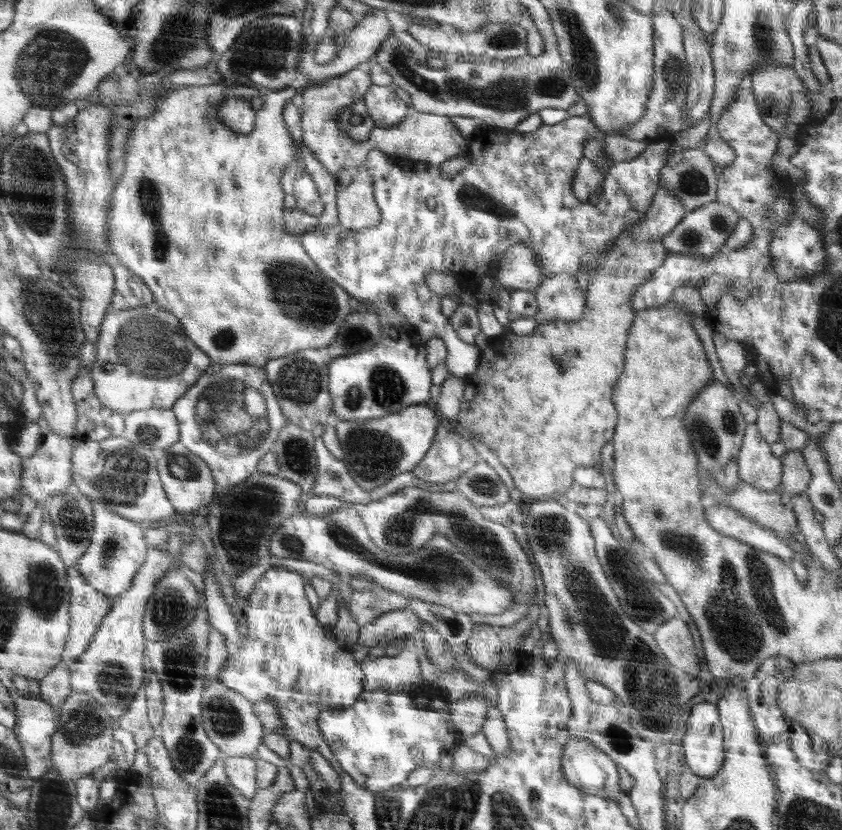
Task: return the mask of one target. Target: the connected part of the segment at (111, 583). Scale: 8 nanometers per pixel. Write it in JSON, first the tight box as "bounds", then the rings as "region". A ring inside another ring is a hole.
{"bounds":[76,503,150,602],"region":[[[93,503],[94,508],[94,534],[91,544],[84,552],[76,568],[82,573],[86,582],[97,591],[104,593],[109,601],[114,602],[118,595],[122,595],[131,587],[132,576],[146,560],[146,550],[150,550],[144,542],[144,530],[140,523],[112,512],[107,505]]]}

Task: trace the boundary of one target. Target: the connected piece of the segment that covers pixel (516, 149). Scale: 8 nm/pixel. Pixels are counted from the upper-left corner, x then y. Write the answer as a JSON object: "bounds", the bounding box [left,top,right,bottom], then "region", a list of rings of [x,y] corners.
{"bounds":[283,108,671,422],"region":[[[543,108],[542,111],[537,112],[541,116],[543,125],[535,130],[533,133],[516,133],[513,130],[501,129],[500,127],[484,127],[471,137],[470,145],[468,148],[468,157],[470,158],[470,164],[462,170],[462,172],[455,174],[454,176],[447,176],[442,173],[442,169],[437,168],[437,165],[432,165],[426,161],[416,161],[410,158],[398,159],[395,156],[389,156],[386,152],[381,150],[373,150],[367,157],[365,162],[362,164],[362,168],[366,169],[373,178],[373,195],[378,205],[381,219],[380,222],[373,227],[367,228],[362,231],[346,230],[347,226],[344,226],[339,222],[338,224],[320,224],[320,216],[324,211],[324,202],[322,202],[318,191],[316,190],[316,184],[314,177],[310,176],[307,169],[303,165],[303,162],[297,158],[297,162],[290,163],[283,172],[283,187],[284,192],[291,194],[296,198],[296,209],[306,211],[306,213],[318,218],[318,224],[314,231],[304,233],[303,245],[307,248],[308,256],[318,265],[319,270],[330,277],[335,284],[338,284],[340,288],[344,289],[347,294],[355,297],[356,300],[360,300],[360,304],[363,304],[363,310],[372,311],[376,318],[380,320],[380,330],[382,331],[382,342],[380,345],[375,346],[368,352],[358,352],[350,357],[350,359],[334,359],[328,361],[329,363],[329,376],[331,396],[334,397],[335,410],[333,411],[332,422],[335,420],[339,421],[366,421],[371,419],[383,418],[395,413],[400,413],[404,408],[412,405],[418,405],[419,403],[427,403],[432,400],[431,388],[434,381],[434,370],[435,368],[430,367],[428,363],[428,344],[432,344],[432,340],[444,341],[446,345],[447,355],[445,356],[445,363],[450,367],[450,373],[452,376],[463,378],[466,375],[470,375],[476,370],[481,357],[481,351],[474,345],[466,344],[458,336],[456,336],[455,330],[452,328],[452,321],[448,316],[444,316],[444,296],[436,296],[434,292],[430,291],[426,278],[432,274],[432,272],[440,272],[440,274],[446,274],[446,276],[452,276],[459,278],[467,278],[467,280],[476,280],[476,286],[480,285],[480,278],[488,276],[499,271],[500,263],[504,254],[507,252],[507,248],[515,246],[516,243],[524,243],[528,248],[531,248],[537,259],[541,260],[540,270],[542,270],[542,281],[550,280],[552,276],[570,274],[575,279],[578,275],[584,272],[584,268],[590,268],[588,278],[594,278],[602,264],[606,262],[607,250],[614,246],[615,240],[618,239],[620,231],[628,223],[633,223],[644,216],[650,203],[653,201],[654,193],[661,182],[660,171],[661,168],[666,164],[667,158],[669,157],[669,148],[671,142],[668,141],[654,141],[649,143],[645,148],[645,151],[636,158],[626,162],[624,166],[616,166],[611,168],[605,176],[604,191],[602,192],[602,198],[599,199],[597,205],[593,205],[591,202],[579,201],[578,197],[575,196],[573,182],[574,172],[576,172],[576,166],[578,166],[578,160],[582,158],[582,150],[584,150],[584,142],[589,138],[596,138],[597,141],[603,140],[606,136],[606,132],[602,128],[591,120],[590,117],[582,116],[569,116],[566,109],[563,108]]]}

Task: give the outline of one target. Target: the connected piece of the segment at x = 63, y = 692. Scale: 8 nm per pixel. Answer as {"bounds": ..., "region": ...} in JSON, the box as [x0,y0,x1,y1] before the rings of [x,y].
{"bounds":[38,662,73,709],"region":[[[60,662],[44,679],[39,680],[38,697],[55,709],[59,709],[73,691],[70,679],[68,665]]]}

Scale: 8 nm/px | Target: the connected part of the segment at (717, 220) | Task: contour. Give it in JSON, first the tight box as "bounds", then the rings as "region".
{"bounds":[661,200,738,262],"region":[[[716,200],[688,211],[684,218],[661,238],[661,241],[667,247],[668,254],[701,256],[702,259],[711,262],[717,252],[725,251],[728,247],[730,236],[738,220],[738,213],[729,204]]]}

